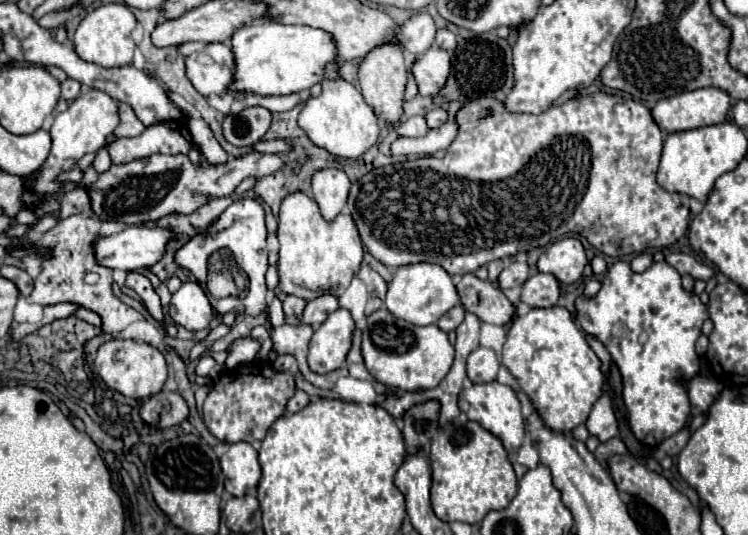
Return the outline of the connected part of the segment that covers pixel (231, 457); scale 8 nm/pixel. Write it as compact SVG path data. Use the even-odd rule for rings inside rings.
M244 441L232 443L230 449L222 455L220 465L226 479L226 491L234 497L244 497L258 485L262 475L256 449Z

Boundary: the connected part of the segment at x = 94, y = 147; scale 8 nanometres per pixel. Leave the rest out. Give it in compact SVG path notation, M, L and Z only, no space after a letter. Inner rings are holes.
M90 89L88 93L80 95L66 111L58 113L54 119L54 125L50 127L50 135L52 135L52 151L48 155L48 159L44 161L44 165L40 167L40 173L34 181L32 191L34 193L42 193L42 195L54 195L60 191L62 183L56 181L56 175L60 171L70 171L76 167L76 161L90 151L98 151L104 143L106 137L118 127L120 119L118 119L118 101L114 97L108 97L104 91L100 89Z

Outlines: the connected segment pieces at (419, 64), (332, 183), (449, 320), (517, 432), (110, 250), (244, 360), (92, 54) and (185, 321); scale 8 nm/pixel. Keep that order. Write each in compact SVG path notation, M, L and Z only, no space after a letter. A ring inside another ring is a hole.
M430 47L424 55L420 55L412 67L412 75L416 79L420 95L436 95L450 73L450 55L440 47Z
M320 169L312 177L312 195L324 219L332 221L346 205L350 179L342 169Z
M456 305L456 307L452 307L448 313L444 313L444 315L440 317L438 327L448 333L448 331L454 331L462 321L464 321L464 309L462 309L460 305Z
M498 381L490 383L470 383L466 385L458 395L460 411L468 415L468 419L480 423L484 429L488 429L492 435L496 435L506 449L518 449L524 441L524 419L522 419L522 407L516 391L508 385L502 385Z
M128 227L116 235L100 237L92 243L92 249L98 265L108 269L136 271L156 263L170 239L172 233L168 229Z
M238 339L238 341L234 341L230 351L228 351L226 367L228 369L236 369L236 367L244 367L244 365L252 363L256 353L258 353L258 349L260 349L258 341L252 341L252 339Z
M106 3L90 13L84 15L76 33L74 33L74 51L80 59L102 65L102 67L122 67L132 63L134 55L134 41L130 37L132 29L136 27L136 17L132 15L130 7L124 3Z
M184 283L170 301L170 317L188 331L206 329L212 321L212 307L204 289L196 283Z

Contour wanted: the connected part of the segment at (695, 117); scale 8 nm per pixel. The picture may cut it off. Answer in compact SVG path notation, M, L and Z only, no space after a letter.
M704 87L680 93L672 99L662 99L652 117L662 131L686 131L706 125L724 123L732 111L732 97L718 87Z

